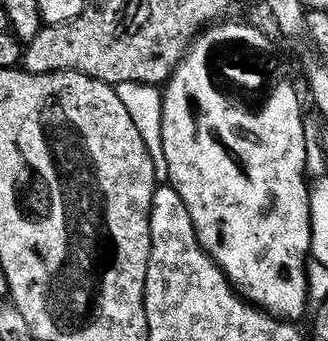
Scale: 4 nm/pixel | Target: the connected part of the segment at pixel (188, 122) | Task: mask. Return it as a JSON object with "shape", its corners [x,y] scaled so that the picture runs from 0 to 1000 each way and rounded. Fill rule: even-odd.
{"shape":[[[671,62],[631,82],[595,117],[579,150],[558,164],[546,185],[546,199],[521,223],[503,255],[497,282],[497,411],[503,413],[503,463],[515,472],[518,545],[534,551],[540,566],[564,589],[576,613],[576,636],[588,636],[595,677],[607,686],[607,716],[622,736],[655,762],[655,774],[683,795],[695,818],[723,845],[744,877],[777,891],[817,924],[835,924],[878,941],[912,941],[912,933],[933,918],[942,903],[936,859],[936,777],[948,745],[948,566],[942,534],[924,510],[936,501],[936,372],[924,364],[924,314],[912,305],[912,279],[899,270],[899,255],[878,238],[854,238],[838,246],[835,267],[811,282],[793,326],[762,326],[753,314],[738,314],[729,302],[713,302],[704,290],[689,290],[677,279],[668,255],[652,255],[643,232],[631,232],[631,126],[668,126],[668,114],[765,114],[765,126],[802,126],[802,111],[817,94],[802,85],[762,79],[753,67],[692,67]]]}

